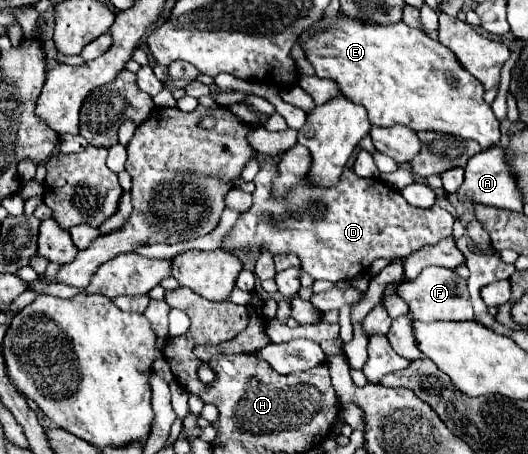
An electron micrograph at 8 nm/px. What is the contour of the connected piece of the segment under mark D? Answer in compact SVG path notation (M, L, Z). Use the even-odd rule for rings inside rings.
M271 160L261 166L259 174L255 176L255 192L253 192L253 206L245 214L239 216L237 224L227 232L227 236L221 242L221 250L233 252L233 250L269 250L275 254L297 254L301 260L301 270L305 270L315 280L353 280L357 276L357 270L363 272L371 266L375 258L387 258L397 256L403 258L411 254L413 250L419 250L421 246L441 242L451 236L455 218L443 210L439 204L433 204L431 208L417 208L405 202L405 198L385 186L381 180L369 180L359 178L351 168L345 168L345 174L341 174L341 182L337 186L329 186L329 190L317 190L317 186L305 186L305 176L297 186L293 186L283 196L273 194L273 182L279 176L279 162Z

